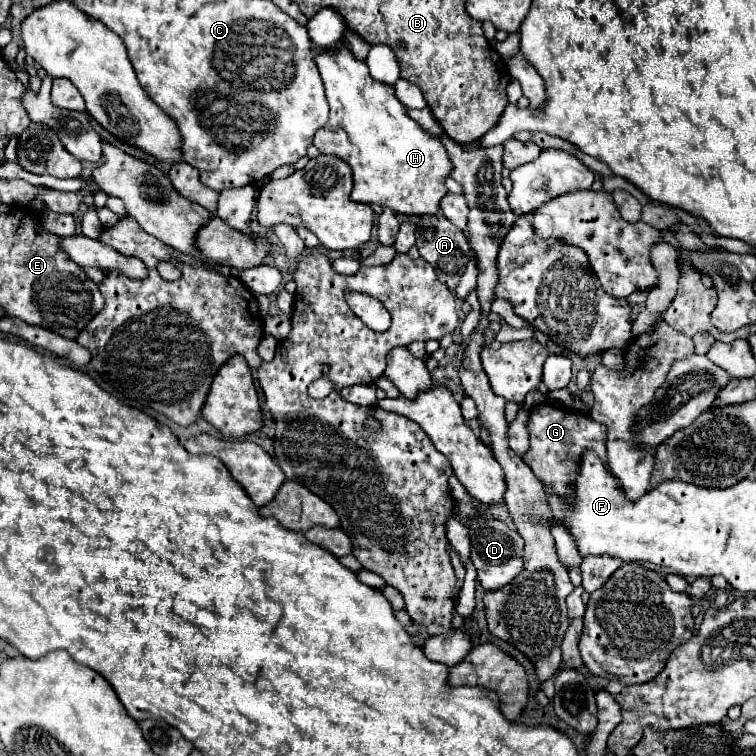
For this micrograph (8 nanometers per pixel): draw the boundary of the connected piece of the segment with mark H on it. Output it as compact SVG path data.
M348 47L338 51L324 51L316 57L320 77L326 87L326 99L330 103L330 121L314 135L314 145L320 153L336 155L352 167L354 189L350 199L358 203L378 203L400 215L438 215L440 201L448 193L444 179L452 171L452 163L440 139L424 131L416 121L406 115L404 105L394 97L394 87L372 81L368 67L356 61Z

